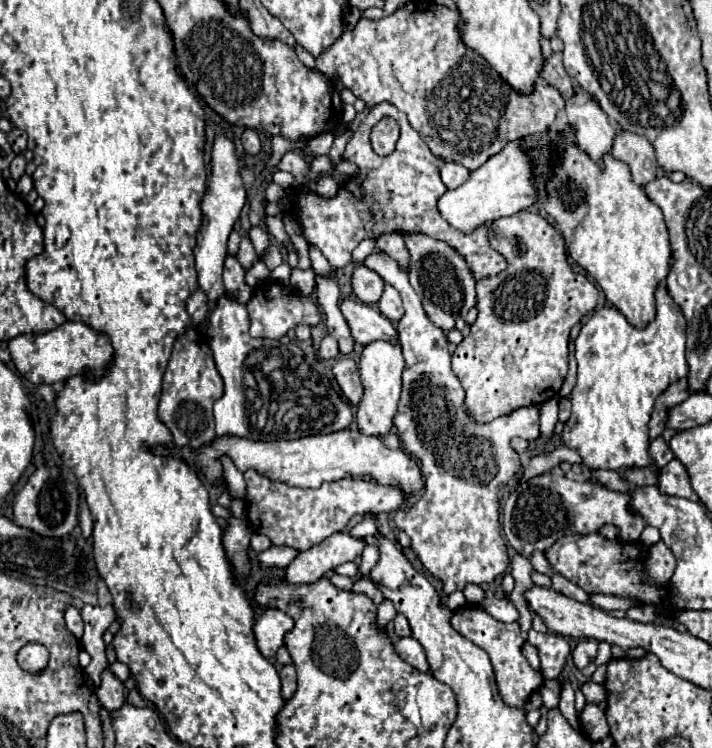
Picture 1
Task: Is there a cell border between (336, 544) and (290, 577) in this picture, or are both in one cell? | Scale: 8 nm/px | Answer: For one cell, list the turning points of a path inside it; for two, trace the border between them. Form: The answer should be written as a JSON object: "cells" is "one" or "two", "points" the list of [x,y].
{"cells":"one","points":[[304,561]]}

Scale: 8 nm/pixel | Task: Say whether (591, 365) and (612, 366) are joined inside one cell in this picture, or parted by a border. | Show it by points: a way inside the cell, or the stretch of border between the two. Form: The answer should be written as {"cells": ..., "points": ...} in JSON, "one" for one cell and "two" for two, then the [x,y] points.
{"cells":"one","points":[[604,368]]}

